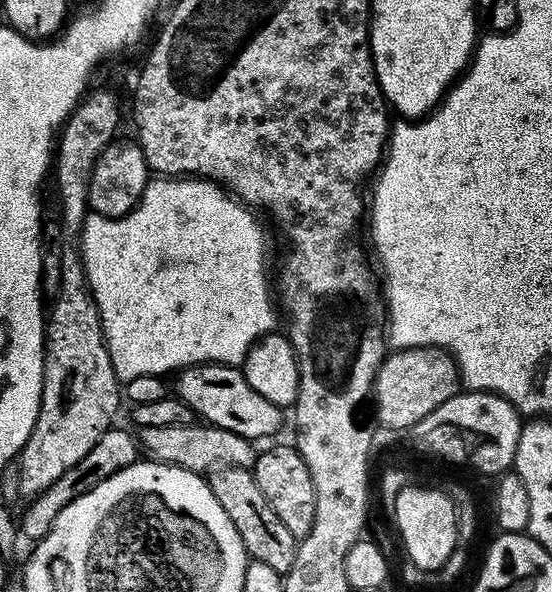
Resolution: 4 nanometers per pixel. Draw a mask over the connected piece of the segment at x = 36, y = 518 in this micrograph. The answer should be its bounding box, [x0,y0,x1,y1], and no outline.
[19,429,139,541]

